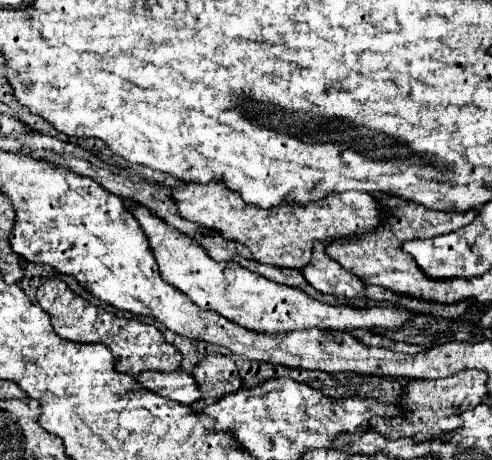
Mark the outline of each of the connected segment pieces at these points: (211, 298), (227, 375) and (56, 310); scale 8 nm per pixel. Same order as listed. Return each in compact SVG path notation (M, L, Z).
M139 206L133 216L139 220L143 232L147 234L149 238L149 244L151 244L151 250L155 254L155 260L159 264L159 272L163 276L165 282L169 282L171 286L179 288L181 292L185 292L199 308L203 310L213 310L221 316L225 316L227 320L235 322L235 324L241 324L243 328L247 330L253 330L253 332L261 332L261 334L287 334L287 332L293 332L293 330L307 330L307 328L321 328L321 330L343 330L343 332L353 332L357 328L363 328L363 330L399 330L403 328L405 324L413 322L413 318L417 316L415 312L409 312L405 308L399 308L399 306L371 306L371 308L353 308L353 306L331 306L331 304L325 304L325 302L319 302L315 298L311 298L309 294L305 294L301 288L291 288L291 286L285 286L285 284L277 284L277 282L271 282L235 262L215 262L201 246L193 244L195 240L181 234L179 230L171 228L169 224L161 222L161 218L157 218L155 214L151 214L149 208L145 206Z
M209 354L205 356L195 368L193 378L199 384L201 400L193 402L193 412L203 412L207 404L213 404L217 396L223 396L223 392L235 392L241 386L241 376L237 372L235 362L229 356L223 354Z
M49 280L37 290L37 304L45 312L51 314L51 324L55 332L71 342L101 342L105 344L113 358L115 368L125 374L139 374L143 370L157 370L157 372L173 372L181 364L181 352L167 344L162 332L154 325L145 324L137 320L126 319L111 312L105 312L99 306L89 304L79 294L75 294L65 282Z

